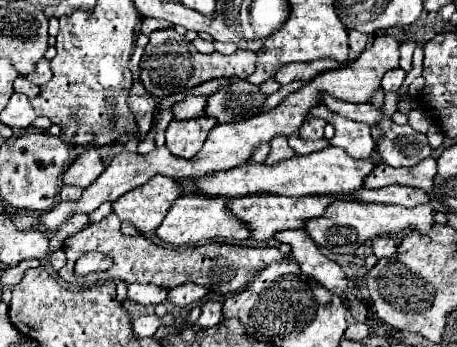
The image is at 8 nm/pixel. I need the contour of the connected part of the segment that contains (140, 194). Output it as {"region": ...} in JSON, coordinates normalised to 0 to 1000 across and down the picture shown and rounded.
{"region":[[[348,504],[304,545],[287,545],[287,556],[274,556],[260,579],[247,579],[247,608],[265,637],[295,648],[300,666],[326,677],[352,648],[374,585],[392,562],[396,539],[374,510]]]}

